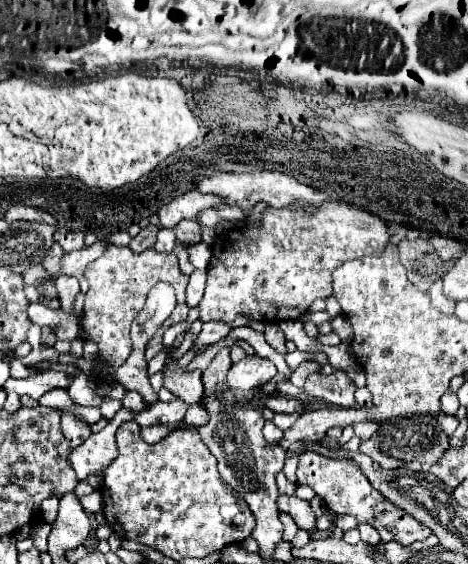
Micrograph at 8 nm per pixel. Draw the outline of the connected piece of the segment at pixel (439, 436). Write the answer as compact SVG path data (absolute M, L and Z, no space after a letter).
M407 416L395 422L385 422L369 440L361 442L361 452L375 460L381 468L411 468L413 472L429 472L431 464L435 464L447 448L449 436L441 430L435 416Z

